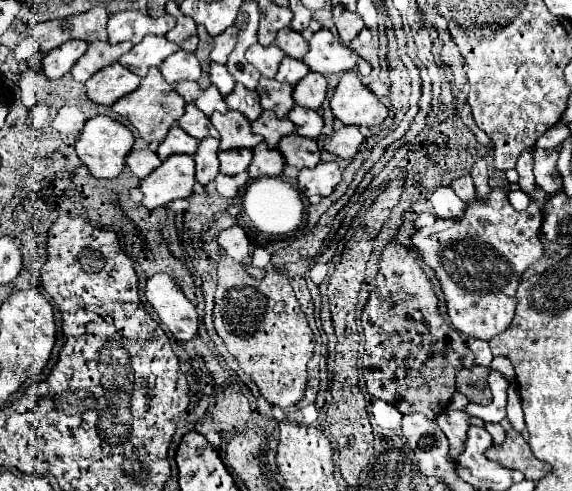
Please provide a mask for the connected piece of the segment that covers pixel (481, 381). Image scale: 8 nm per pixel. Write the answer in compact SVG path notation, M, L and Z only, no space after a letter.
M473 365L457 373L457 391L463 393L471 403L487 405L491 401L491 391L487 385L489 369Z

